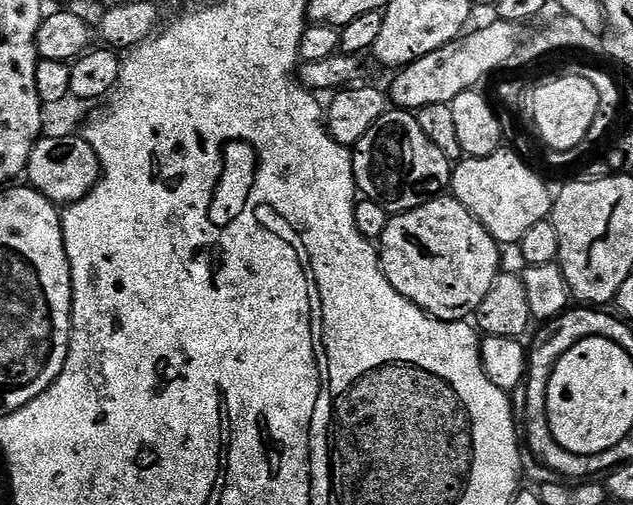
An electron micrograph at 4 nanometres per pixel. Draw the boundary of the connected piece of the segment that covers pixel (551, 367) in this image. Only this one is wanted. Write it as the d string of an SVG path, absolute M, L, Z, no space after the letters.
M550 341L545 351L541 353L530 353L527 372L525 375L525 385L522 387L523 394L523 418L521 414L521 434L525 439L525 446L531 449L531 454L547 470L552 470L552 475L562 476L564 479L575 478L574 480L587 480L590 475L587 470L595 471L596 475L602 475L603 472L599 466L579 466L575 458L571 458L573 452L561 448L549 428L549 416L547 415L547 385L551 379L551 374L555 371L555 365L561 360L564 352L564 345L560 342Z

